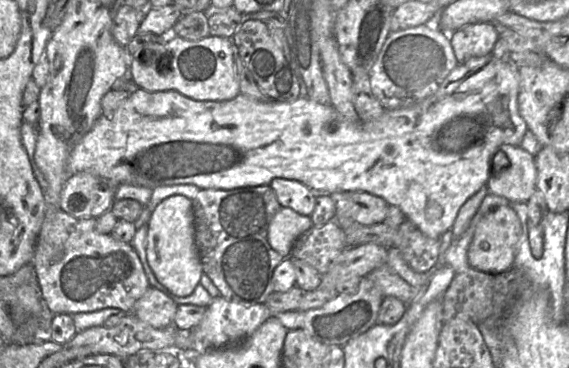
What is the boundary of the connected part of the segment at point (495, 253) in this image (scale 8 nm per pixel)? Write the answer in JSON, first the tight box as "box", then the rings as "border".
{"box":[467,206,521,273],"border":[[[499,206],[485,214],[477,223],[467,250],[470,267],[486,273],[503,272],[511,268],[520,233],[521,224],[518,215],[511,207]]]}

